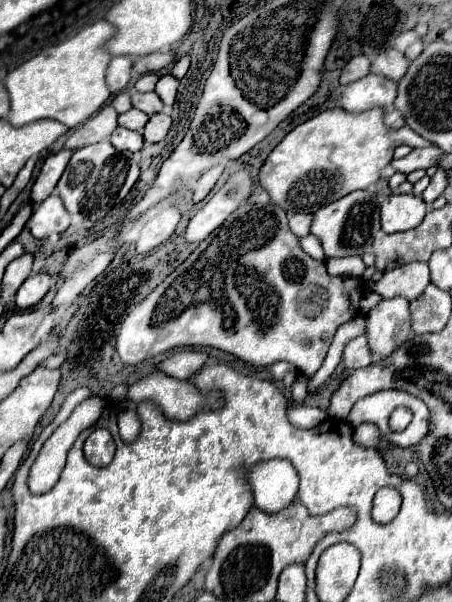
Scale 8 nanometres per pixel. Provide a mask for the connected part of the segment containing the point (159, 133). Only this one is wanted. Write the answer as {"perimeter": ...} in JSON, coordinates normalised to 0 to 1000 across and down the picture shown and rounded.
{"perimeter":[[[367,188],[336,191],[332,201],[319,211],[319,231],[327,238],[354,238],[372,224],[376,208],[381,208],[381,194],[376,191],[367,191]]]}

